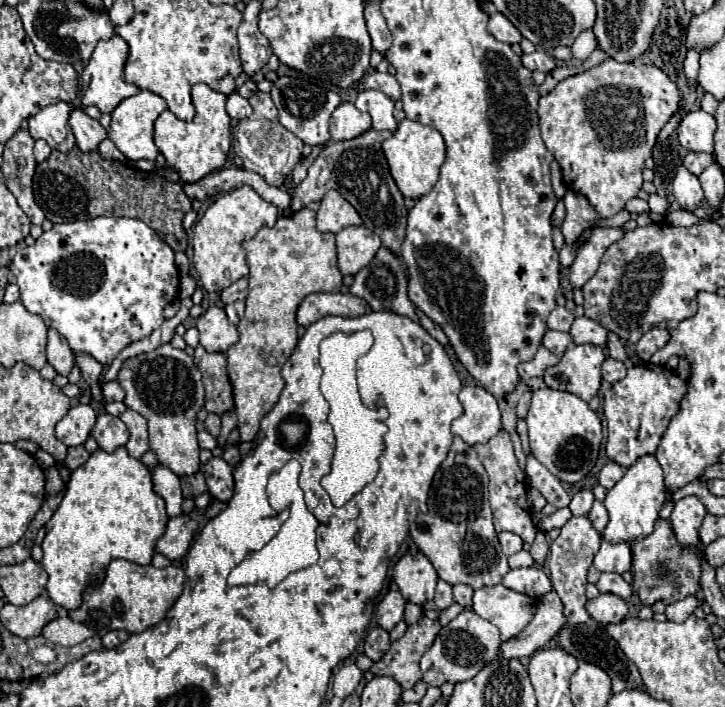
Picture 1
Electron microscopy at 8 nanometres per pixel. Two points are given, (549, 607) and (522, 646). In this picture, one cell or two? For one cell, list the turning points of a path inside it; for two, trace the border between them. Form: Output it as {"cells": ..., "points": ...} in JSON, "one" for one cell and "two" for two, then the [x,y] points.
{"cells":"one","points":[[548,628]]}

